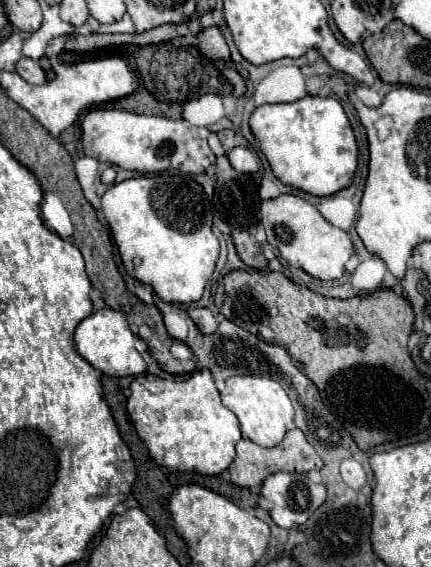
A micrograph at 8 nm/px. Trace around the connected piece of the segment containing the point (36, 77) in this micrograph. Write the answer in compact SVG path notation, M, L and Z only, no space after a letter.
M25 57L17 63L17 73L31 85L43 85L45 83L45 71L39 67L37 61Z

